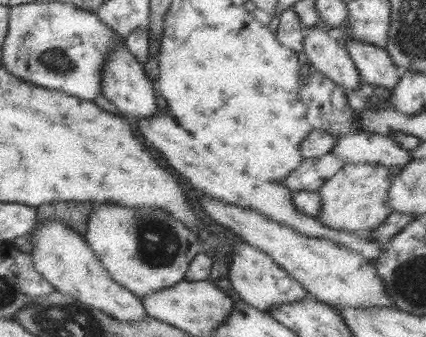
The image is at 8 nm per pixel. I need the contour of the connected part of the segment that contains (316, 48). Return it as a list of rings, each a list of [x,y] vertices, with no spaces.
[[[318,25],[308,27],[302,38],[302,50],[307,63],[316,72],[343,90],[358,90],[361,78],[354,67],[348,51],[330,32],[324,32]]]

